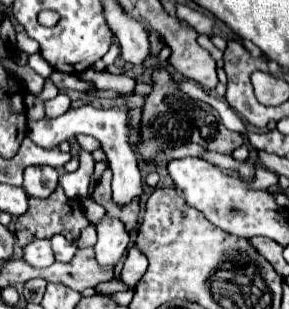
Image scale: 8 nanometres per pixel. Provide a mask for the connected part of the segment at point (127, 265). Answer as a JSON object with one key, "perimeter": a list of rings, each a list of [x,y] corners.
{"perimeter":[[[134,245],[129,249],[126,255],[126,261],[124,261],[120,277],[122,277],[122,281],[124,281],[126,285],[134,287],[134,285],[142,279],[146,267],[148,267],[148,259],[146,259],[146,255],[144,255],[142,251],[139,251],[136,245]]]}

